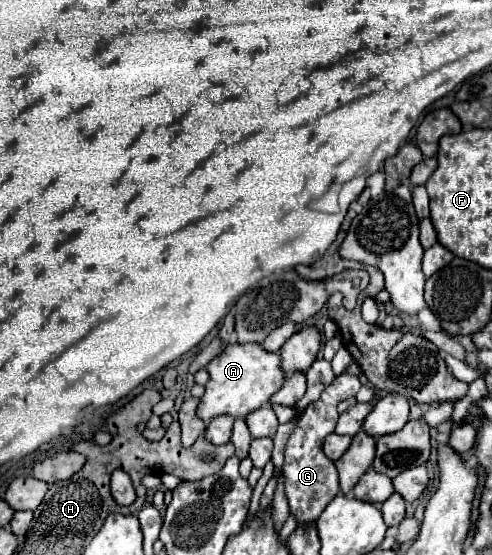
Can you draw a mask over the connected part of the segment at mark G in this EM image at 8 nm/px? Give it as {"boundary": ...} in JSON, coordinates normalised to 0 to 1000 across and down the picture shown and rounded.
{"boundary":[[[687,676],[650,712],[646,723],[630,726],[610,755],[606,755],[606,769],[598,773],[598,780],[585,791],[585,802],[577,809],[577,885],[581,885],[581,899],[589,910],[589,928],[602,935],[606,950],[626,950],[630,942],[638,942],[650,924],[659,921],[659,914],[691,888],[691,874],[687,874],[687,849],[679,841],[679,831],[671,831],[659,813],[659,791],[663,784],[671,784],[683,769],[687,759],[687,726],[720,715],[728,708],[728,701],[736,697],[732,683],[724,676]]]}

